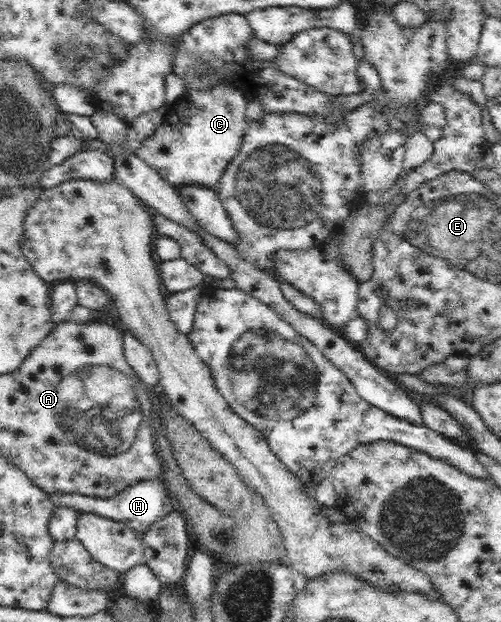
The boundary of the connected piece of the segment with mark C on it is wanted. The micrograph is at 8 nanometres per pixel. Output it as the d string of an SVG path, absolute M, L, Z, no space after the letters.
M218 84L213 92L199 92L188 98L190 117L181 119L176 126L165 123L156 127L154 134L141 143L135 151L136 156L146 162L164 181L174 187L198 185L213 188L224 176L228 165L238 156L245 130L247 129L247 99L244 91L239 91L230 84Z

